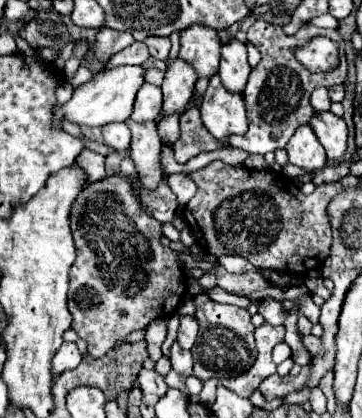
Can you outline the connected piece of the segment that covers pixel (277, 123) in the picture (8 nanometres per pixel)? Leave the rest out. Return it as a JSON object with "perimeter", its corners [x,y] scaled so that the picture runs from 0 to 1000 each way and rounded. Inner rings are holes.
{"perimeter":[[[713,45],[685,69],[685,98],[718,122],[724,141],[696,165],[680,218],[718,218],[718,227],[729,218],[729,270],[724,270],[718,251],[707,251],[702,256],[702,280],[691,285],[691,299],[685,299],[685,318],[630,328],[624,337],[641,352],[657,352],[680,366],[735,371],[740,361],[762,361],[762,356],[785,352],[829,299],[856,294],[856,280],[867,280],[867,270],[873,270],[856,251],[856,227],[862,227],[867,213],[878,213],[884,203],[890,208],[917,208],[917,203],[950,199],[950,189],[956,189],[950,103],[945,103],[945,89],[923,69],[878,69],[878,65],[856,65],[854,60],[831,65],[818,84],[790,84],[773,60],[740,55],[729,45]],[[884,84],[912,89],[923,103],[939,108],[939,151],[934,151],[934,160],[923,160],[901,175],[856,175],[834,151],[823,151],[823,141],[812,136],[812,122],[823,112],[845,108],[851,98],[862,98],[867,89],[884,89]]]}

